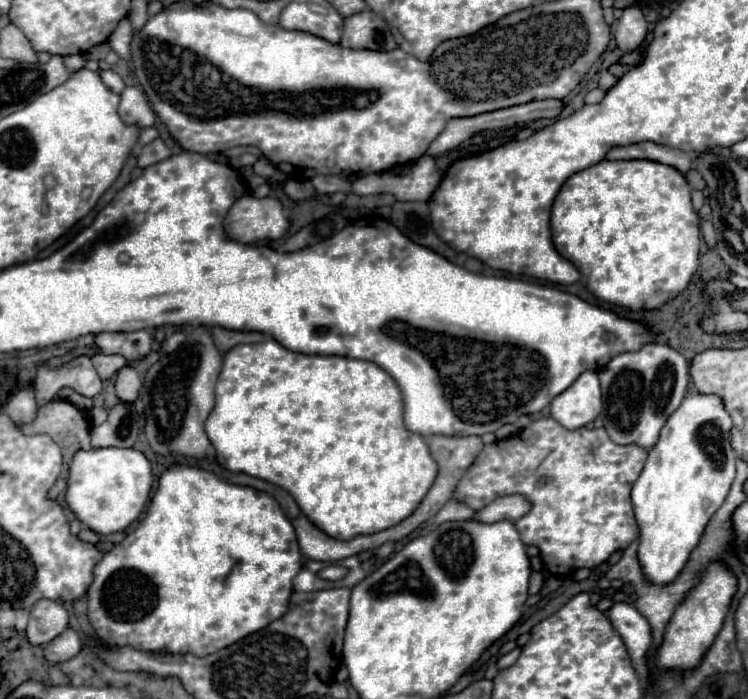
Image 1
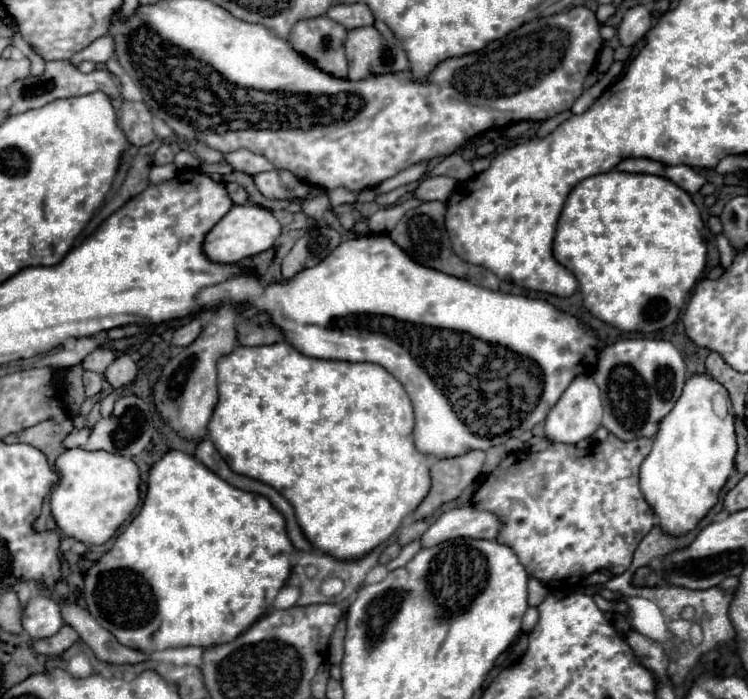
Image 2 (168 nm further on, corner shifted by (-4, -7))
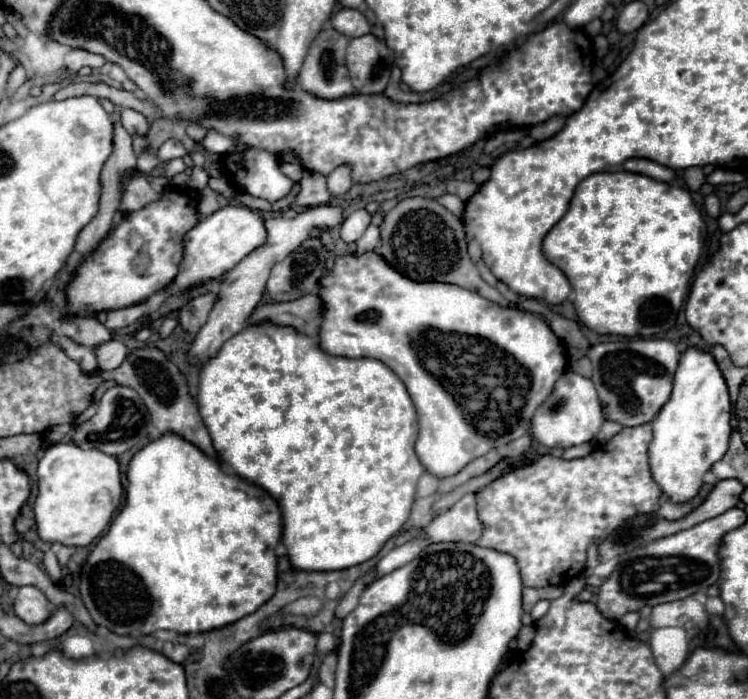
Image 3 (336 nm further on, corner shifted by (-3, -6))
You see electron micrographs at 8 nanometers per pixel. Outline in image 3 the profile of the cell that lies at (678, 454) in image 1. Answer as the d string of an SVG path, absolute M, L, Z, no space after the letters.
M695 348L687 350L675 372L671 398L651 422L653 440L649 446L649 468L665 498L685 504L699 494L703 476L729 448L729 420L729 392L713 356Z

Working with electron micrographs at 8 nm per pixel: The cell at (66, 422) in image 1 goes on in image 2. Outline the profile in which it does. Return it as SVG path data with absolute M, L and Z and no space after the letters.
M64 419L62 423L56 421L42 421L30 429L24 429L20 433L16 433L16 437L12 441L16 443L28 443L36 449L40 449L48 461L54 461L54 457L58 457L58 453L64 451L62 447L62 439L70 433L72 423L70 419Z

